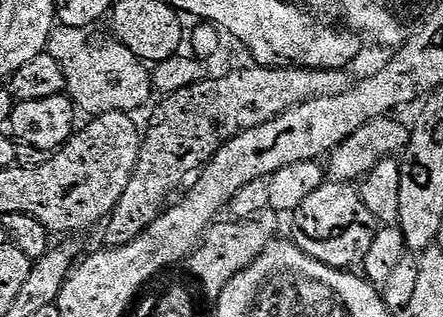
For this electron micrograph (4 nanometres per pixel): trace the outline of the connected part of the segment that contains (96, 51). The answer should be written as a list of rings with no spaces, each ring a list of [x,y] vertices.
[[[57,24],[49,35],[46,51],[60,63],[67,94],[90,117],[106,112],[134,113],[154,95],[151,70],[119,41],[102,41],[90,34],[85,28]]]

